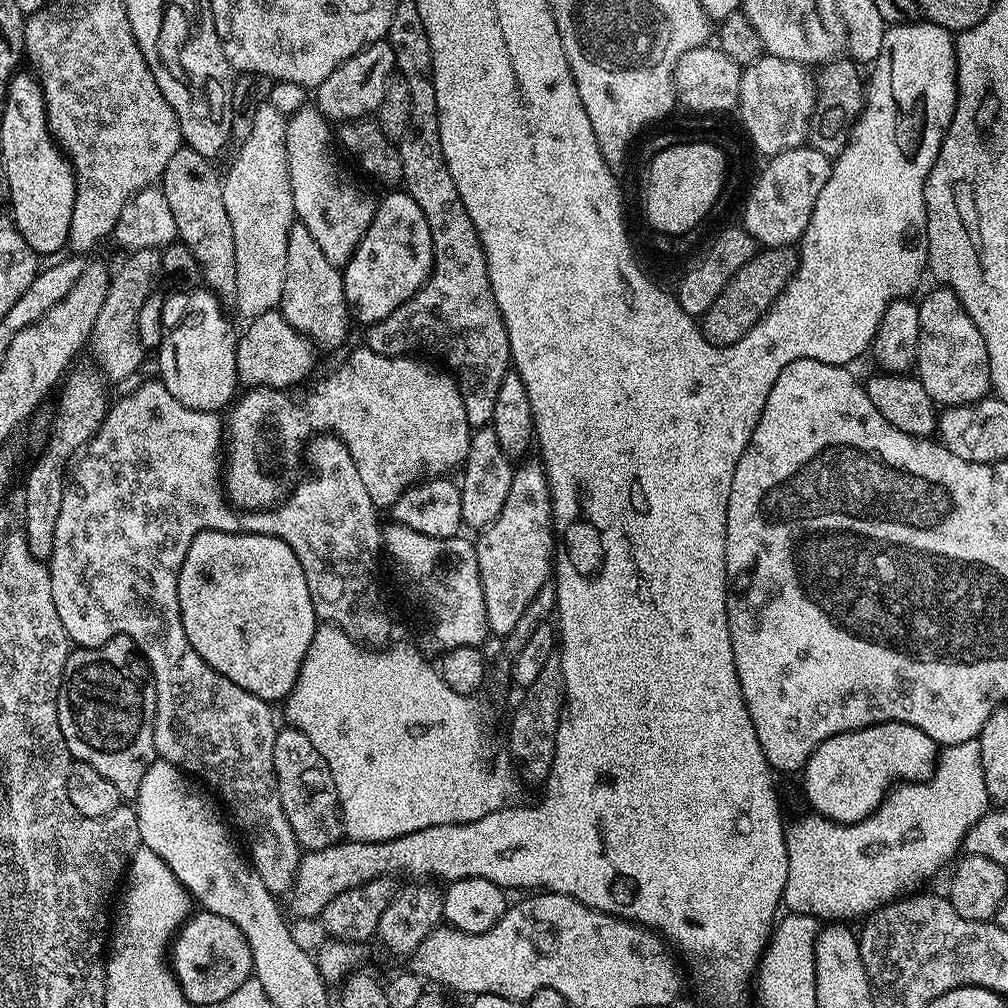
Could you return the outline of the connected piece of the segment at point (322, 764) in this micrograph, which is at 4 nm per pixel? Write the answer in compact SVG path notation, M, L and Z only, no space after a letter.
M284 726L277 731L274 770L278 798L282 802L286 822L290 822L290 830L294 830L294 838L300 843L301 849L313 852L341 843L346 836L344 813L338 790L334 786L332 771L330 766L326 766L326 758L322 758L322 754L314 750L314 742L310 742L310 738L302 734L302 730Z

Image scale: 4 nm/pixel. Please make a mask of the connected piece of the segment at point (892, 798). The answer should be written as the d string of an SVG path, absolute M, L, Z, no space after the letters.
M979 739L947 745L939 753L935 773L929 780L901 783L888 793L872 815L859 824L837 824L819 814L807 814L793 824L791 821L786 828L788 877L783 907L793 912L806 912L817 918L848 918L844 916L851 912L863 917L864 904L876 906L895 897L899 888L914 883L919 876L938 871L956 851L959 853L968 829L975 826L989 808L986 778L982 778Z

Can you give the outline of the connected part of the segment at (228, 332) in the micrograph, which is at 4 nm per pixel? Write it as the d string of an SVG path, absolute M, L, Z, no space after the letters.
M199 290L188 300L188 313L184 316L181 324L176 324L167 329L163 343L158 348L160 354L159 379L164 381L166 390L182 402L182 406L193 408L199 412L220 412L228 403L233 403L237 395L238 381L236 378L236 342L238 339L237 329L232 329L228 321L225 305L221 304L219 296L207 290Z

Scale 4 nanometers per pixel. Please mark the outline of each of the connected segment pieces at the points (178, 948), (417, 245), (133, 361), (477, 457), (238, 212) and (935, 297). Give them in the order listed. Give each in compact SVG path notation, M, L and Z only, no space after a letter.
M203 910L189 916L184 927L176 933L170 948L170 964L184 997L192 1006L210 1006L222 998L230 998L230 994L253 975L252 954L242 930L238 930L230 918Z
M392 190L376 205L376 214L355 254L343 265L344 293L349 305L360 311L361 325L377 324L423 288L432 273L436 252L432 248L430 222L406 190Z
M147 248L141 252L131 253L127 258L128 261L121 266L120 269L115 269L114 275L108 282L108 293L102 302L102 310L98 310L98 318L92 327L92 335L90 337L90 352L92 348L92 356L98 363L104 364L103 375L109 381L124 380L127 376L132 376L140 368L140 363L144 360L146 349L138 336L138 314L142 309L142 304L146 302L147 296L153 291L152 275L161 271L160 267L161 253L155 248Z
M493 427L477 428L469 435L468 453L462 465L464 480L459 481L462 518L467 527L476 528L475 530L489 528L498 518L498 514L502 514L506 494L510 492L513 471L513 461L503 452Z
M270 102L261 103L254 114L250 138L239 145L236 161L223 173L226 214L230 214L234 258L238 274L238 294L234 305L244 318L273 311L286 286L286 246L298 217L290 184L286 152L288 116Z
M939 286L919 301L920 341L916 351L915 375L926 386L926 394L940 406L975 404L992 392L986 342L952 289Z

